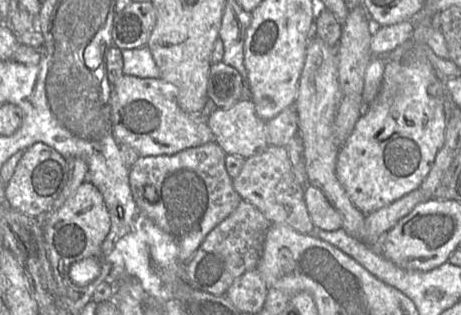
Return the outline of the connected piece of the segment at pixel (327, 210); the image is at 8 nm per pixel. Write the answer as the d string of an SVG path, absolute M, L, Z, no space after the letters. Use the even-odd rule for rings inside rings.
M307 185L304 188L305 204L310 218L317 230L335 231L342 227L340 213L330 204L318 188Z

